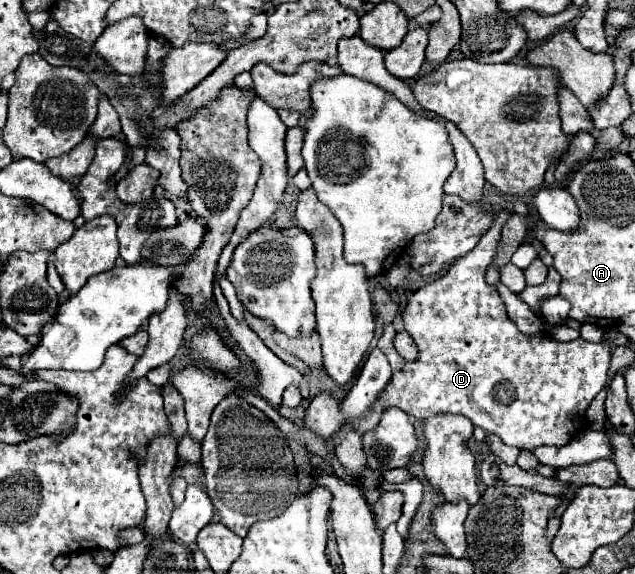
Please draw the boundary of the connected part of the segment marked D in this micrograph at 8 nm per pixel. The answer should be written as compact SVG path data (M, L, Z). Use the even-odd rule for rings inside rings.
M501 211L495 223L491 225L491 229L481 237L481 255L469 253L457 259L441 279L427 283L425 287L421 287L419 291L407 297L403 323L405 323L405 331L409 331L409 335L419 347L419 357L413 363L407 363L401 355L387 355L393 375L391 381L387 383L389 387L385 387L379 399L373 403L371 413L363 419L351 419L343 415L341 403L329 391L321 391L313 397L311 407L307 409L305 427L313 429L323 439L329 439L339 425L351 423L363 435L379 423L381 411L385 411L391 405L399 407L401 411L417 419L427 419L439 413L463 415L471 419L475 427L481 427L487 433L495 433L497 437L501 437L505 445L517 449L535 449L541 445L563 447L577 433L589 427L585 419L585 411L593 401L593 397L607 385L611 349L603 341L589 343L579 337L575 341L561 343L555 341L549 333L525 335L515 327L515 323L507 317L505 303L499 297L497 289L487 287L485 281L485 271L495 261L495 247L499 245L501 227L507 219L509 213Z

